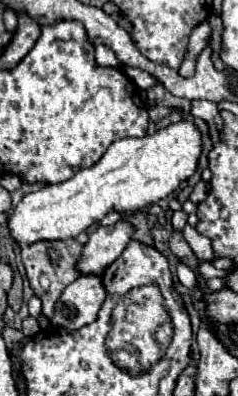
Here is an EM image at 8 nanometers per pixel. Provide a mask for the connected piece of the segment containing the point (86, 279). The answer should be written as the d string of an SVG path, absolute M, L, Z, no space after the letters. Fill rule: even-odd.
M79 276L57 300L51 324L67 330L77 330L91 324L97 318L105 296L107 294L99 276Z

